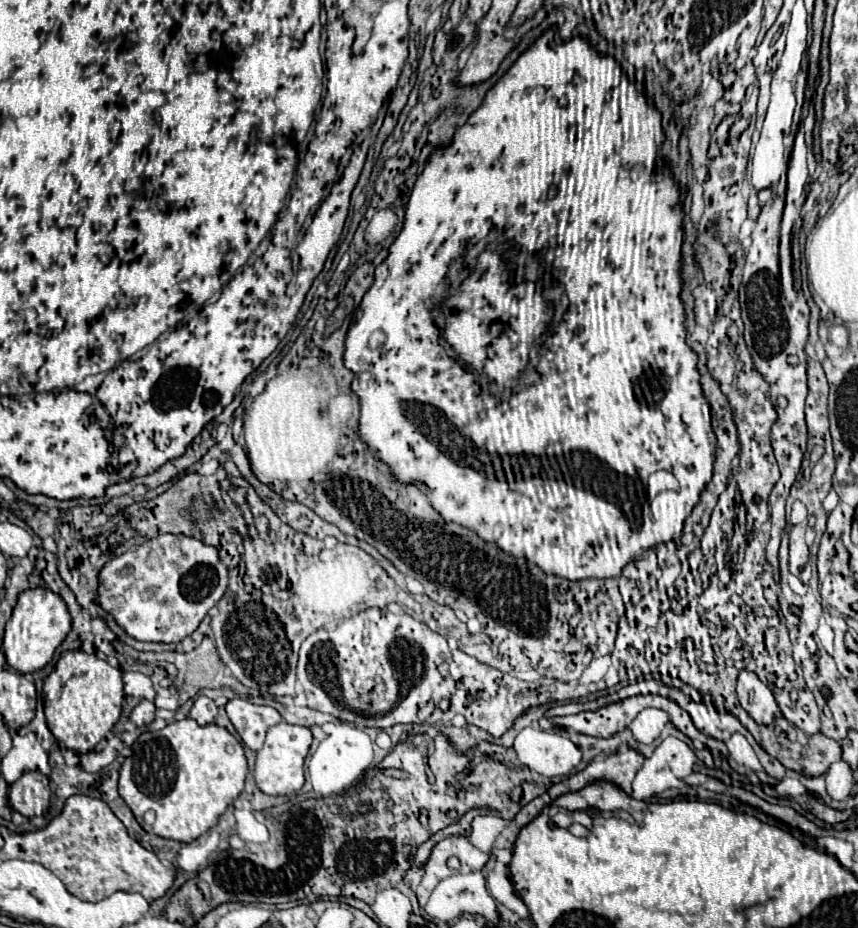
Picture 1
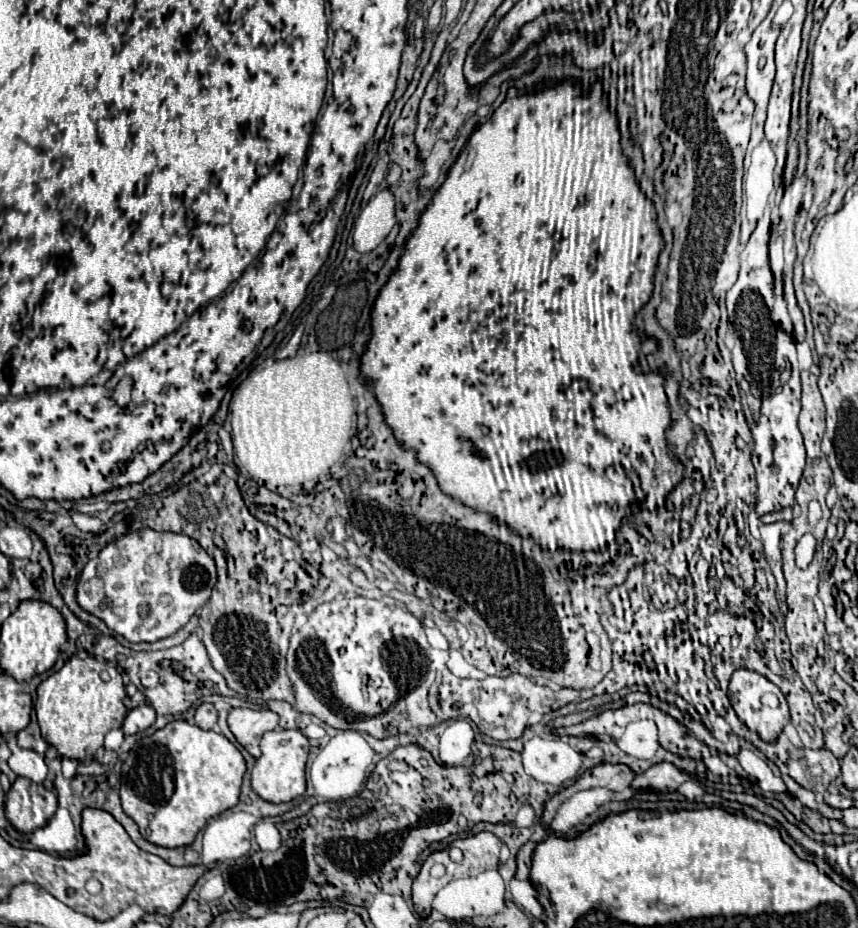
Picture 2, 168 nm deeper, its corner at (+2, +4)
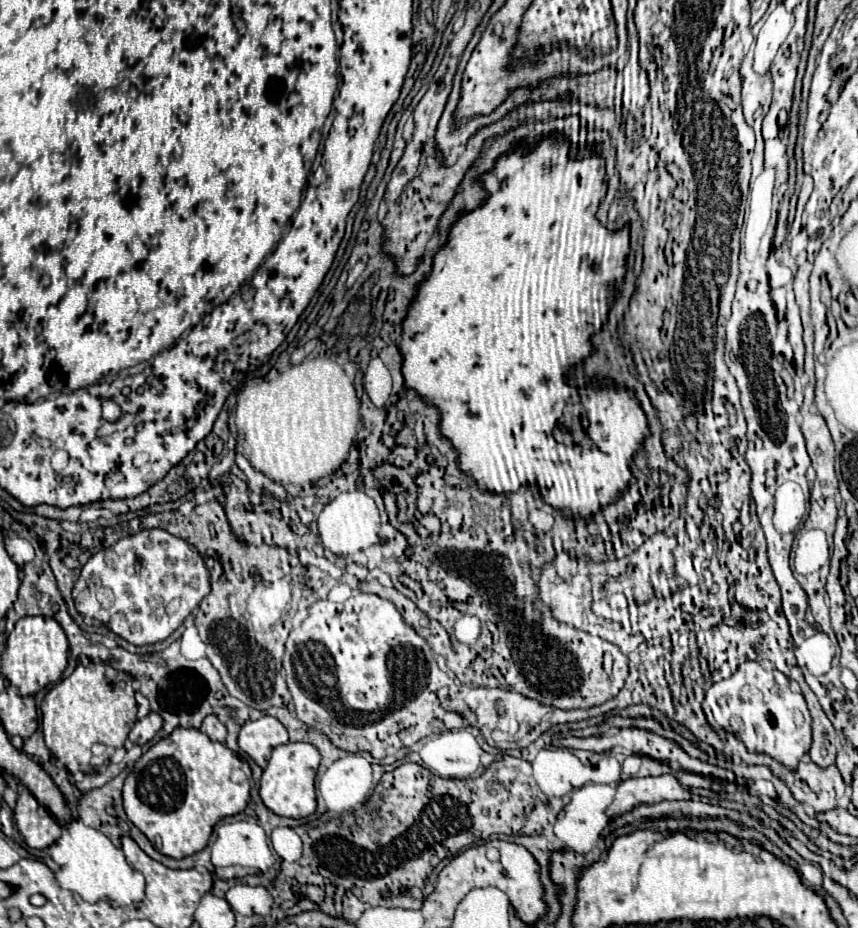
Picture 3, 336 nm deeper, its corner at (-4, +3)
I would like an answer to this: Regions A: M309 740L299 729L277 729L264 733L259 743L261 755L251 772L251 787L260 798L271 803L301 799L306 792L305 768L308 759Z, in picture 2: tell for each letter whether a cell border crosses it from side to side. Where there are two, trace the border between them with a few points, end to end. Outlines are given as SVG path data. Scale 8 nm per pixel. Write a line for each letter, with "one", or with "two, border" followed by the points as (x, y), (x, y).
A: one

